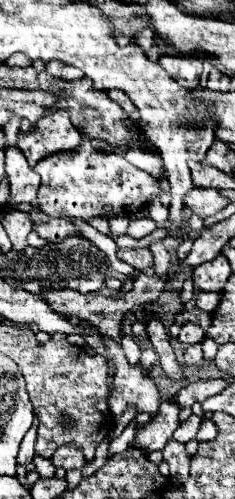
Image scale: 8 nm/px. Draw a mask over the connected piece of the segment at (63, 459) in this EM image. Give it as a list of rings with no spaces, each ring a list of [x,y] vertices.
[[[60,446],[56,450],[56,454],[50,458],[50,462],[56,468],[64,468],[64,470],[72,470],[72,468],[80,470],[80,468],[84,468],[84,456],[74,446]]]

